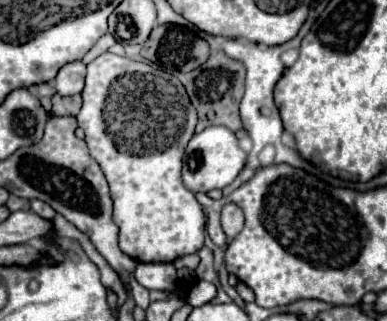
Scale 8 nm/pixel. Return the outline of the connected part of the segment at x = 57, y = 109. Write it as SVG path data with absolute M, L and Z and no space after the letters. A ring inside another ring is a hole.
M54 95L52 97L52 111L50 115L78 115L80 111L80 105L82 105L82 97L80 95L72 95L72 97L60 97L60 95Z

